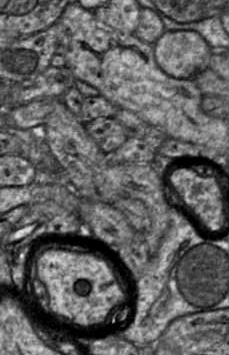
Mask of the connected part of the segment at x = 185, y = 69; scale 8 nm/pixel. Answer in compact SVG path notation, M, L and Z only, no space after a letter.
M166 30L154 43L155 60L160 69L176 79L191 79L207 68L213 52L195 31Z

